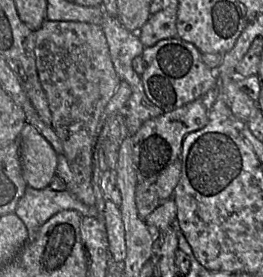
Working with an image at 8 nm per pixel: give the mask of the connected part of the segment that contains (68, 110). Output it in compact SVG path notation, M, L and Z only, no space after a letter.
M46 20L42 26L35 31L35 59L36 59L36 67L39 76L40 83L42 88L46 94L48 105L52 114L52 127L54 128L55 132L57 133L58 137L60 138L64 150L64 154L68 160L70 168L73 172L73 178L70 183L68 183L69 191L81 202L86 205L94 206L97 205L97 198L94 193L93 188L93 173L94 173L94 159L93 159L93 152L95 148L95 143L98 136L98 126L102 119L102 121L106 121L107 116L105 116L105 108L108 105L109 101L115 94L121 79L119 78L118 74L115 71L113 66L109 47L107 44L107 39L105 34L100 25L91 24L86 22L74 22L74 21L51 21Z

